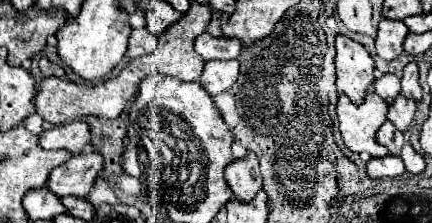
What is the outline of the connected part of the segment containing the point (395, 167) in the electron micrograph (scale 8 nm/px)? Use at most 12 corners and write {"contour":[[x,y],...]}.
{"contour":[[396,156],[372,158],[366,164],[370,178],[398,176],[406,168]]}

